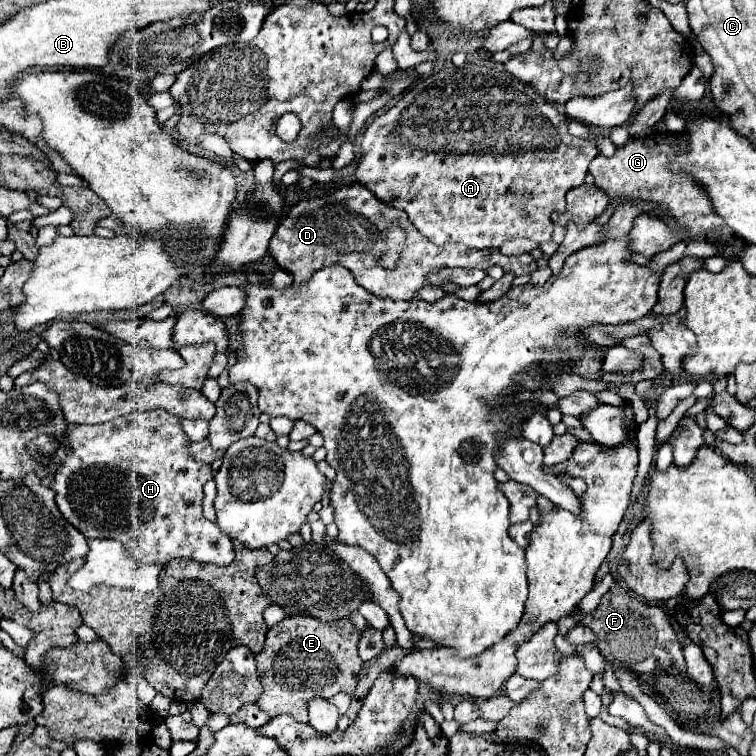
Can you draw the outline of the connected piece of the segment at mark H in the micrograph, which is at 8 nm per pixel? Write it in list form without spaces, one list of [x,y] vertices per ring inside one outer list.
[[[140,386],[136,392],[134,400],[128,400],[128,404],[134,402],[134,412],[104,424],[74,426],[62,446],[52,454],[56,474],[50,488],[56,492],[58,510],[86,538],[120,540],[126,550],[144,564],[166,564],[174,558],[192,558],[196,562],[228,566],[234,558],[232,540],[220,526],[206,520],[202,514],[202,488],[212,478],[212,468],[188,456],[186,446],[190,440],[182,434],[180,418],[174,418],[174,414],[168,414],[166,410],[146,410],[146,388]]]

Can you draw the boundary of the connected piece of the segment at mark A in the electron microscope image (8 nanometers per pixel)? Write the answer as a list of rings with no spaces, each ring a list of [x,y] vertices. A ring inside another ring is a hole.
[[[464,64],[462,68],[452,66],[422,78],[390,110],[386,110],[384,114],[372,120],[372,124],[364,130],[362,144],[360,144],[360,162],[352,174],[352,180],[364,184],[388,206],[402,208],[408,214],[414,228],[422,236],[426,236],[430,242],[436,242],[436,244],[460,242],[460,244],[476,246],[476,248],[500,248],[506,238],[520,236],[540,244],[552,238],[552,224],[550,224],[552,212],[564,210],[566,192],[584,182],[584,176],[588,174],[588,164],[592,162],[592,158],[596,158],[596,152],[598,148],[592,140],[580,140],[568,132],[568,118],[558,108],[554,108],[546,100],[540,100],[530,86],[524,86],[520,80],[510,76],[502,64],[494,64],[494,66]]]

